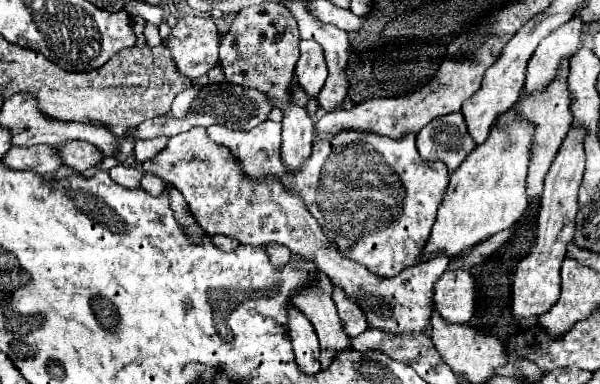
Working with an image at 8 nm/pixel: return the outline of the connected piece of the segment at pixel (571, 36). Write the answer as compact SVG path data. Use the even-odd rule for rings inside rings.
M572 18L570 22L558 26L554 32L550 32L536 48L528 62L526 70L526 84L524 94L534 90L544 90L550 80L554 80L560 62L572 52L578 50L578 40L582 34L582 20Z

